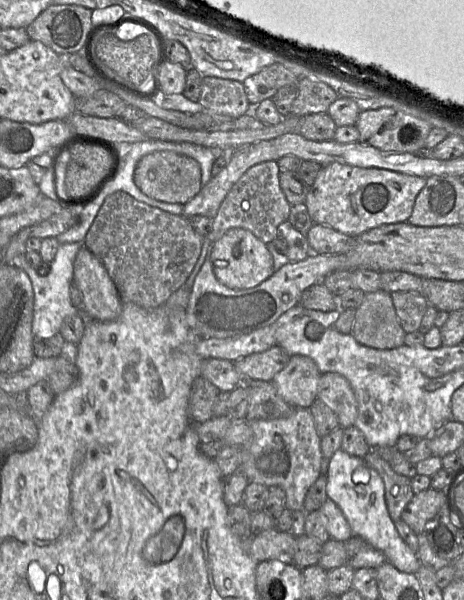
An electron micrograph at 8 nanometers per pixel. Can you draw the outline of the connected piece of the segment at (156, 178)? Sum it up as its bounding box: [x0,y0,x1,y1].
[134,150,203,205]

